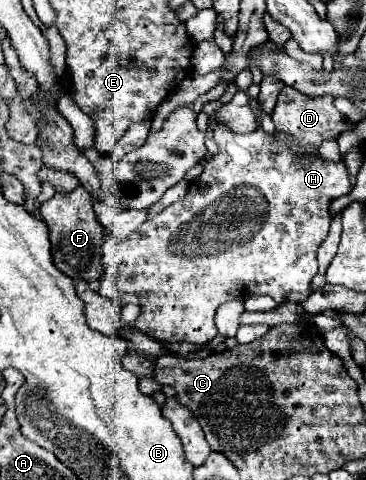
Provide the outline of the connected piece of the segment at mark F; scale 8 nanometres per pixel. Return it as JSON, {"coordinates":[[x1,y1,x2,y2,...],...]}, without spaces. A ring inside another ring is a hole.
{"coordinates":[[84,186,70,190,68,194,56,192,50,200,40,206,40,216,48,226,50,244,52,244,52,260,58,270,68,274,70,278,82,278,86,282,98,280,102,276,102,240,104,228,96,218,94,202,90,192]]}

